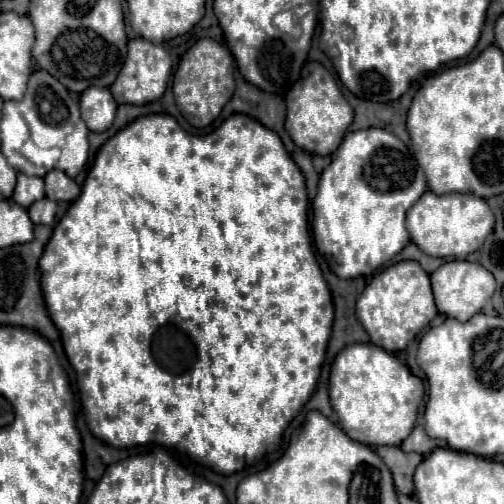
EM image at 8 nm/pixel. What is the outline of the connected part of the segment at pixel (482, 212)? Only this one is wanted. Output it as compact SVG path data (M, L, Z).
M424 192L422 198L406 212L406 228L412 242L430 256L440 258L466 258L470 252L478 250L486 236L494 228L494 214L486 200L472 194L444 194Z

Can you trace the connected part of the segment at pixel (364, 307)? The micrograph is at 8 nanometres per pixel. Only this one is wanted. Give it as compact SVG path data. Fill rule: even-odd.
M404 260L392 264L390 268L382 270L374 280L364 288L356 302L356 318L366 328L370 342L380 344L380 348L388 352L404 350L404 346L438 314L430 278L422 270L422 266L414 260Z

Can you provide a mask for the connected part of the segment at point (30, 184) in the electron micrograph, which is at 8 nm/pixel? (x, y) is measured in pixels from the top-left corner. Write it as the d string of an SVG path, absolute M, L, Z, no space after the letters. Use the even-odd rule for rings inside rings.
M20 172L12 198L14 198L22 208L28 208L28 206L34 204L36 200L44 198L44 180L38 178L38 176L26 176L26 174Z

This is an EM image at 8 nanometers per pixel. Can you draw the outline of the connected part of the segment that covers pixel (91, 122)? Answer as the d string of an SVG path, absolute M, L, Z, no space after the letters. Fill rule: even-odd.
M88 88L80 96L80 112L86 126L94 132L104 132L110 128L116 114L116 100L108 88Z

